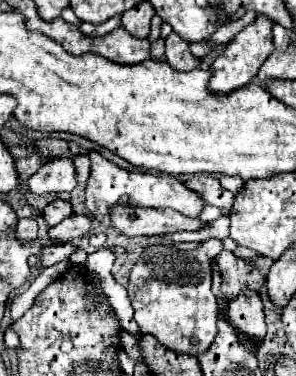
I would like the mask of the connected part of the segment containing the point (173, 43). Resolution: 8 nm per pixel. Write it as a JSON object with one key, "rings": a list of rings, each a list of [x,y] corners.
{"rings":[[[171,33],[165,39],[165,57],[167,63],[175,69],[175,71],[193,71],[193,69],[201,69],[201,59],[195,57],[189,49],[189,43],[185,43],[177,33]]]}

